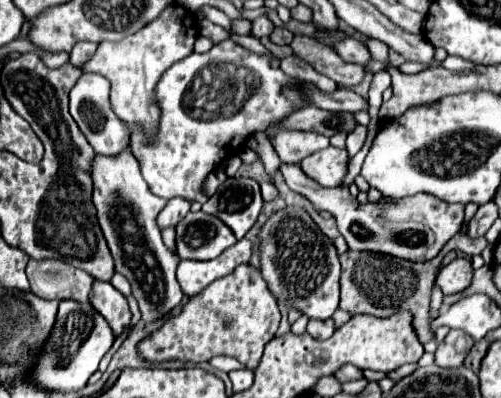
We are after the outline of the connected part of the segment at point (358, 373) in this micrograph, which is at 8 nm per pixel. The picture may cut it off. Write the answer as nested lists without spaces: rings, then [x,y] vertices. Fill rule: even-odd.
[[[344,364],[344,368],[340,368],[338,372],[334,372],[334,376],[336,376],[340,382],[350,382],[350,380],[362,378],[362,370],[360,370],[360,368],[354,368],[352,364]]]

